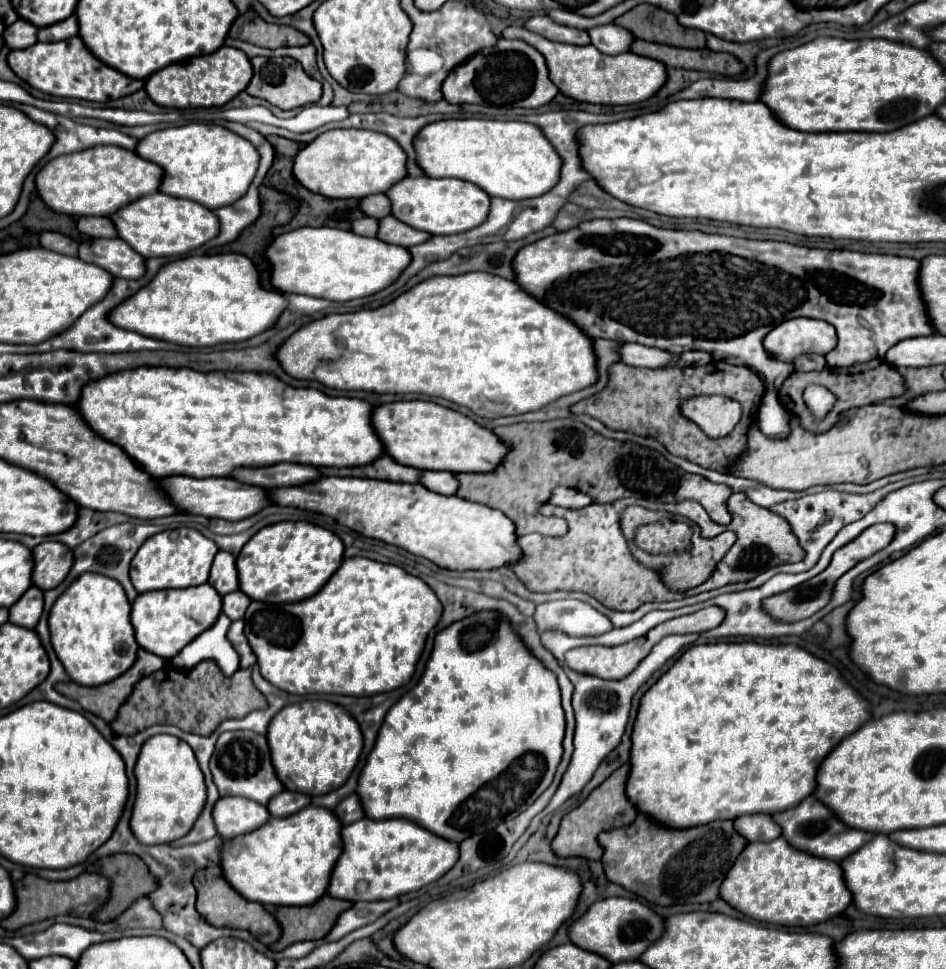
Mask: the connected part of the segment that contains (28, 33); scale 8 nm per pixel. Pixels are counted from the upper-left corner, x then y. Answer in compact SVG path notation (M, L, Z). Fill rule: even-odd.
M19 18L15 24L5 28L3 38L9 48L29 48L37 42L37 28L27 20Z

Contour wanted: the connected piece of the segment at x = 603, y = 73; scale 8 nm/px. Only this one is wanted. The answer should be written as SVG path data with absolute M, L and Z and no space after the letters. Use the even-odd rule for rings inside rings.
M509 26L503 32L503 38L517 38L525 40L533 48L537 48L549 68L551 82L569 98L589 104L639 104L651 98L667 80L665 66L657 60L637 56L633 52L623 52L615 56L601 54L593 44L587 46L573 46L573 44L559 44L549 42L547 38L523 28L523 26Z

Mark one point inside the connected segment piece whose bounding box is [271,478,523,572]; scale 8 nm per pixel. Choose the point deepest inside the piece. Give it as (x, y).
(458, 535)

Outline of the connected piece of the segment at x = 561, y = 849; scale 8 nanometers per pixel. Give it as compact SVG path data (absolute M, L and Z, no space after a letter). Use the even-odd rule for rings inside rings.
M629 764L619 766L599 788L595 788L583 804L579 804L575 810L563 816L559 824L557 836L551 840L551 850L559 858L569 858L569 856L581 856L587 860L601 860L603 848L597 842L597 834L603 830L613 830L613 828L623 828L631 824L637 816L637 810L625 796L625 780L627 780Z

